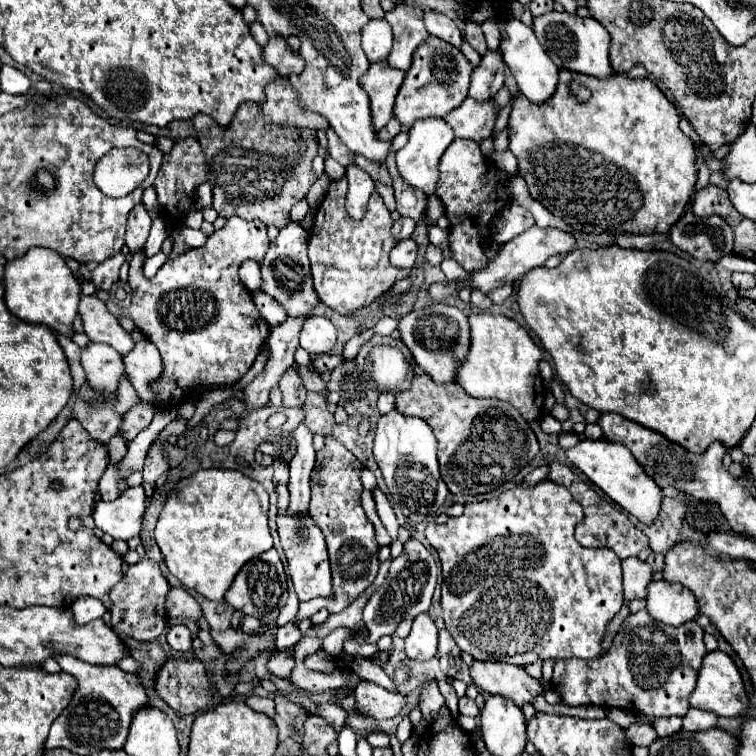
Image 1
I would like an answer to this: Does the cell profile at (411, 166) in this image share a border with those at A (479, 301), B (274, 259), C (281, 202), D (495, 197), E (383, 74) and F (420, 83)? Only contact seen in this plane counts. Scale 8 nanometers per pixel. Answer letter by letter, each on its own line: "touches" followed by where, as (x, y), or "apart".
A: apart
B: apart
C: apart
D: touches (438, 166)
E: apart
F: touches (425, 119)

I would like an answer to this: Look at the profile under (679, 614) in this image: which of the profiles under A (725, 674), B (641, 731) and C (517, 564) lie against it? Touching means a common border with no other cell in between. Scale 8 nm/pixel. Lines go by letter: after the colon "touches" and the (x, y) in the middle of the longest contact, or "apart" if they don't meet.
A: apart
B: apart
C: apart

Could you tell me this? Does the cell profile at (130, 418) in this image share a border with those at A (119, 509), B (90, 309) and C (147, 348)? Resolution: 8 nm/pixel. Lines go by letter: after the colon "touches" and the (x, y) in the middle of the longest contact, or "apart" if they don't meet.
A: apart
B: apart
C: touches (147, 402)

